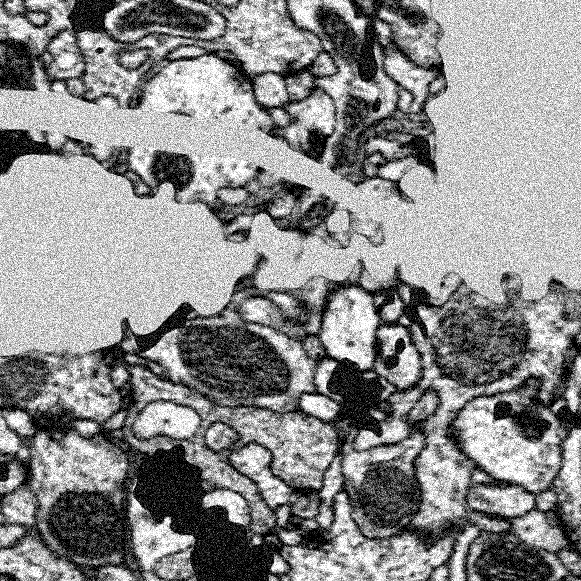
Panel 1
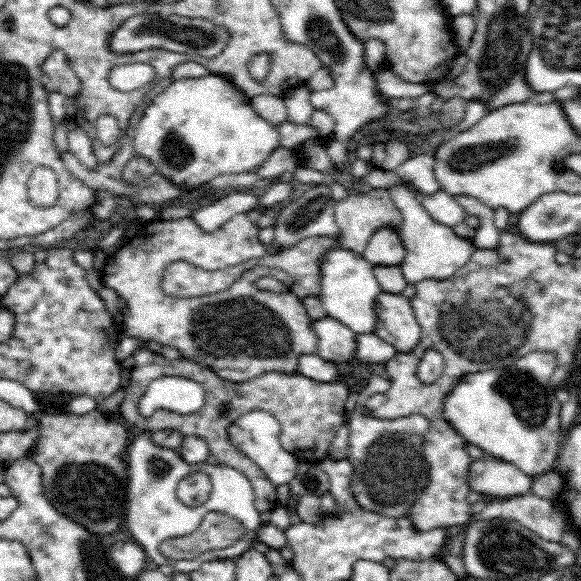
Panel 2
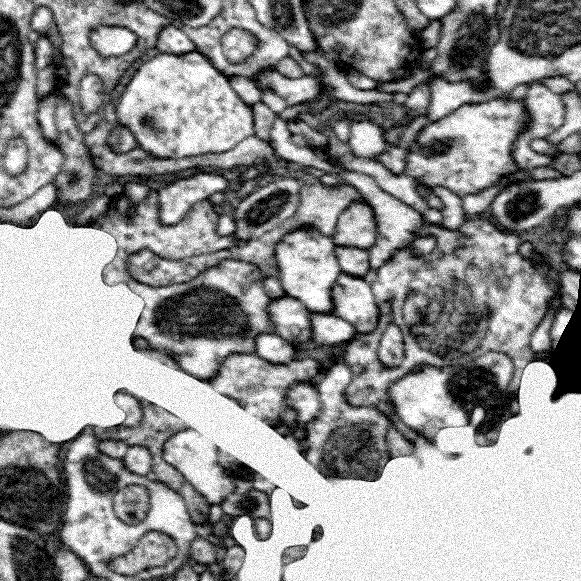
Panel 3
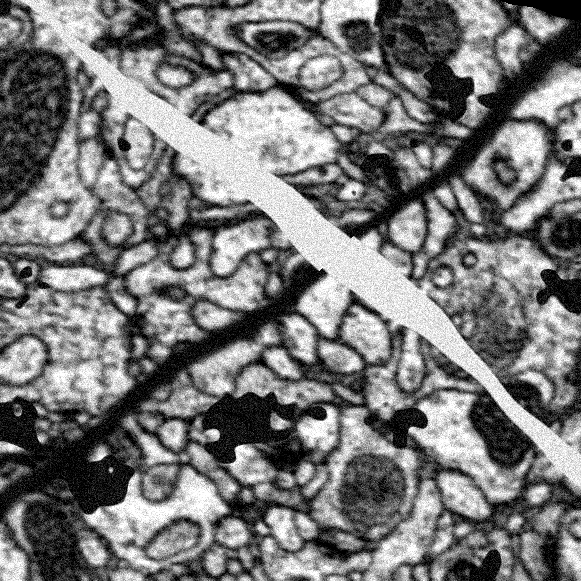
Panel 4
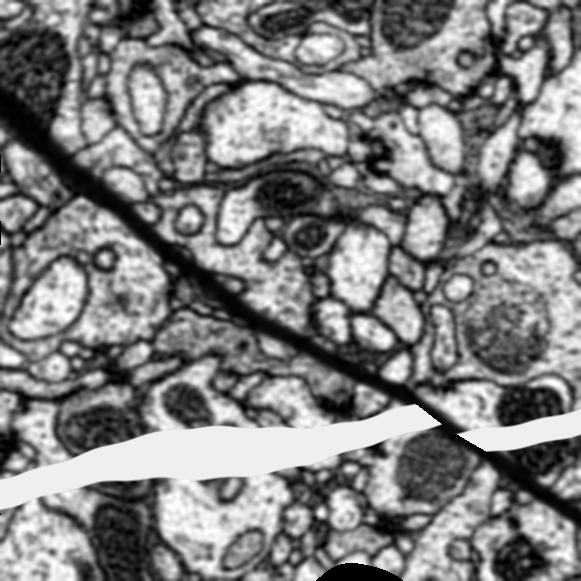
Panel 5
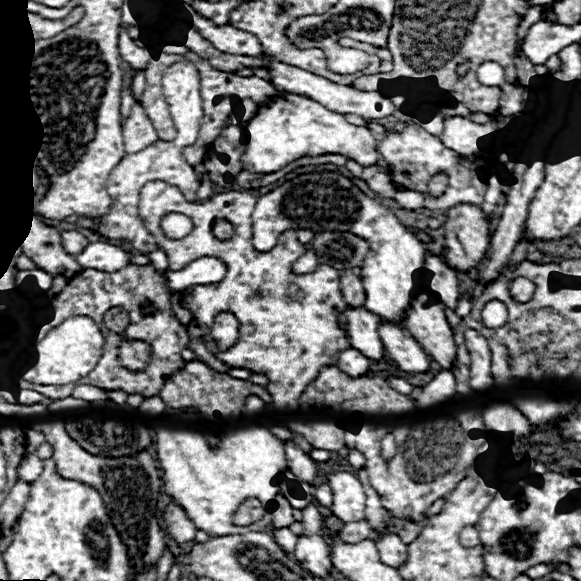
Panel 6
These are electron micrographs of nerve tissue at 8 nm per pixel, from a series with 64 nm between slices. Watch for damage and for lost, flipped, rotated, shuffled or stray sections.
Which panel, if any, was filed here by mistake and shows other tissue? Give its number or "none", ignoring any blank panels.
none

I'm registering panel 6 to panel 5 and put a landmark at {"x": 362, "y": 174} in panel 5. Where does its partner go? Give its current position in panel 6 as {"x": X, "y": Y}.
{"x": 395, "y": 187}

